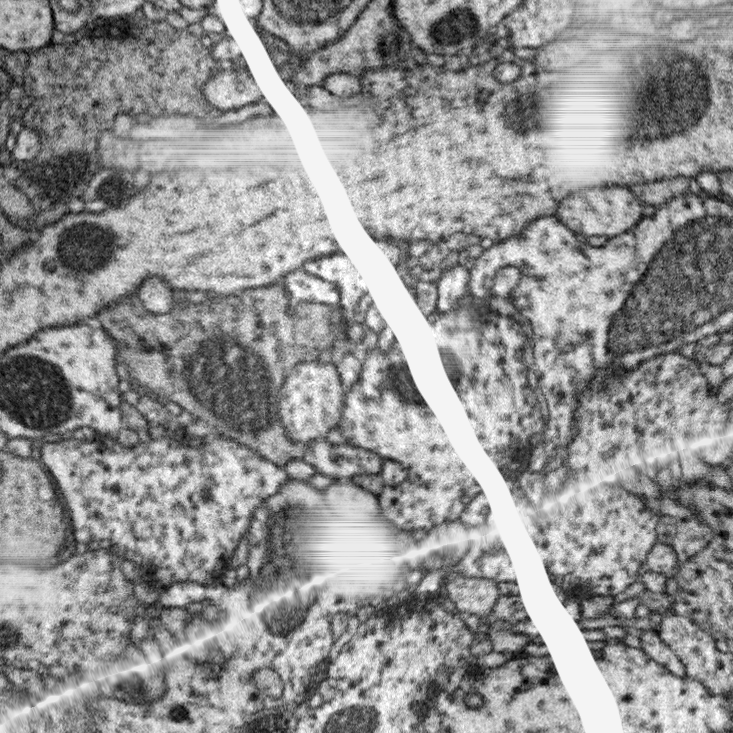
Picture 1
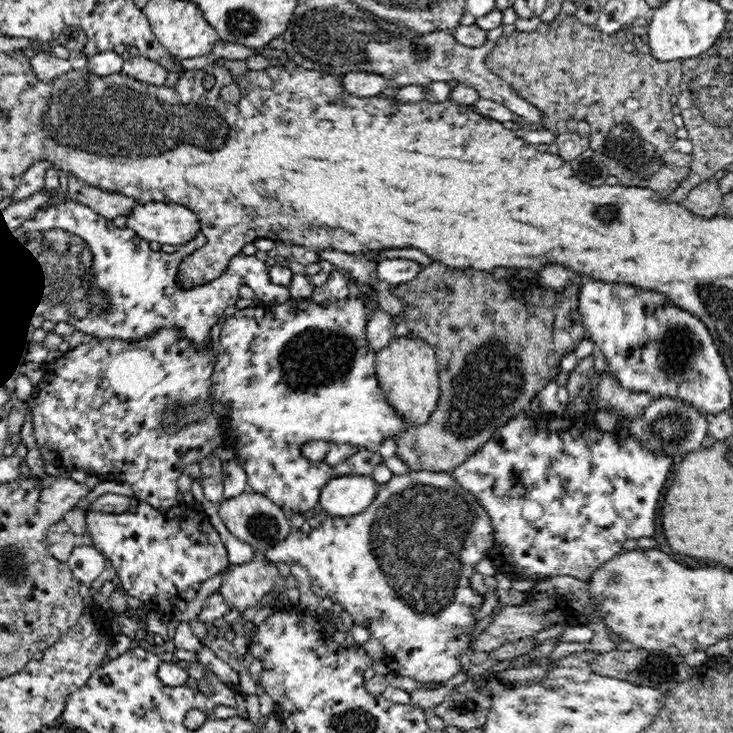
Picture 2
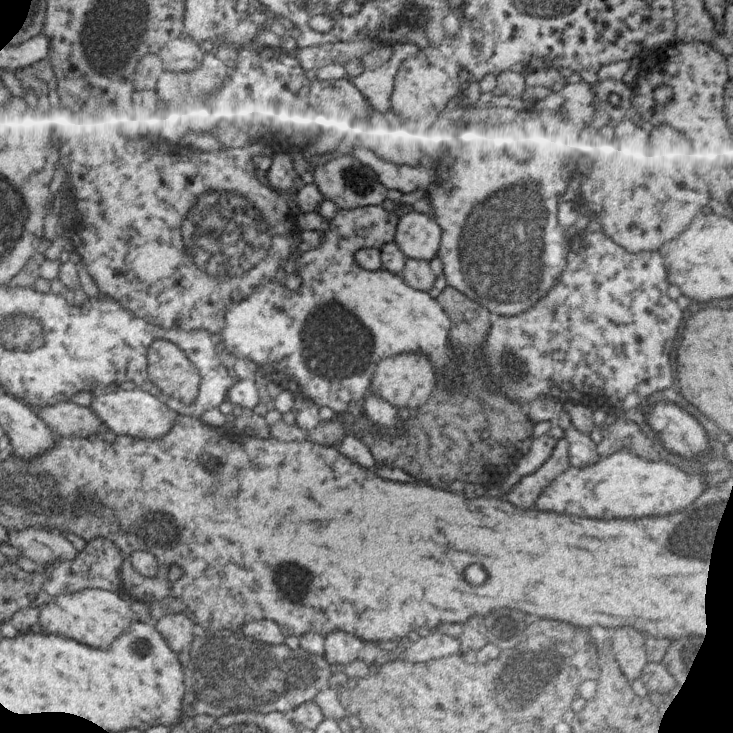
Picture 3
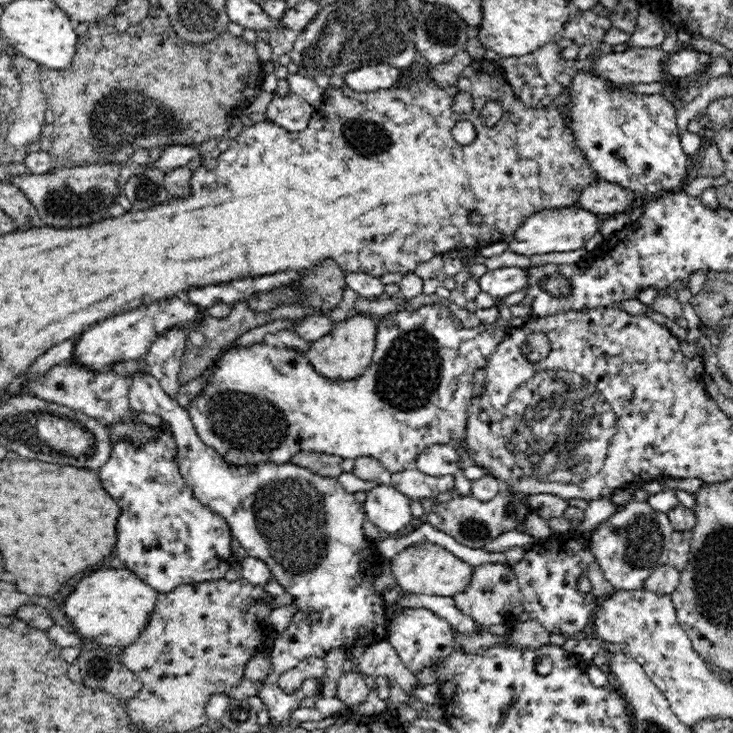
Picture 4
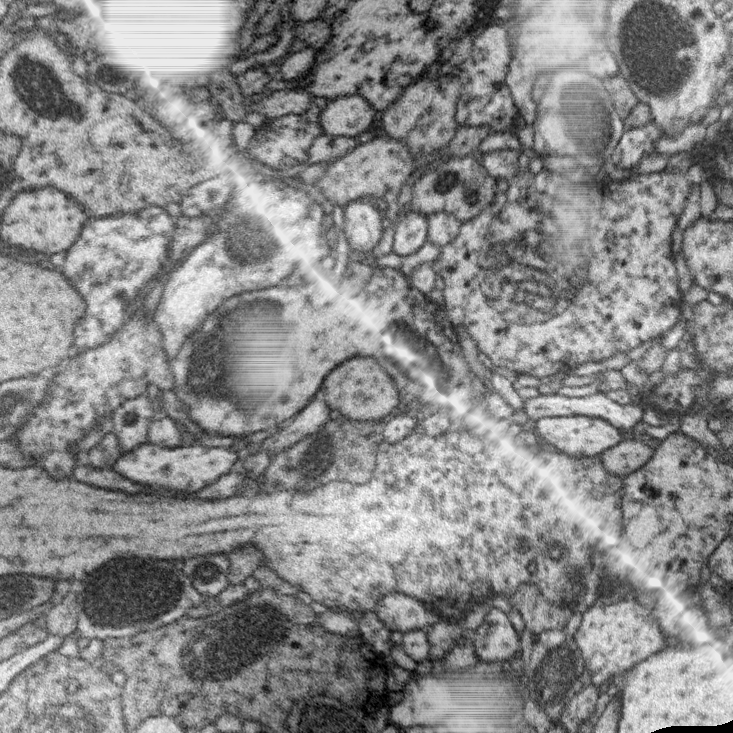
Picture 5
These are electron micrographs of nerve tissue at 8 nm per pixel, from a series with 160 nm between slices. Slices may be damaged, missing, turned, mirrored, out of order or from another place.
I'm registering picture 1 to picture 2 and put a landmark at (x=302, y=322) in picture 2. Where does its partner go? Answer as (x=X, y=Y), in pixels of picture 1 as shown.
(x=445, y=326)

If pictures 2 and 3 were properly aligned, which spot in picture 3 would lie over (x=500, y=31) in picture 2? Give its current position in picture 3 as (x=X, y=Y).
(x=354, y=731)

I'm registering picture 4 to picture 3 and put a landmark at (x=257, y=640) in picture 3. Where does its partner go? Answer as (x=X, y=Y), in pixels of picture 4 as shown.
(x=362, y=69)

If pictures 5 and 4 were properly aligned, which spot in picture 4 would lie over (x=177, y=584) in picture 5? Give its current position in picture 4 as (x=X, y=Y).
(x=123, y=195)

